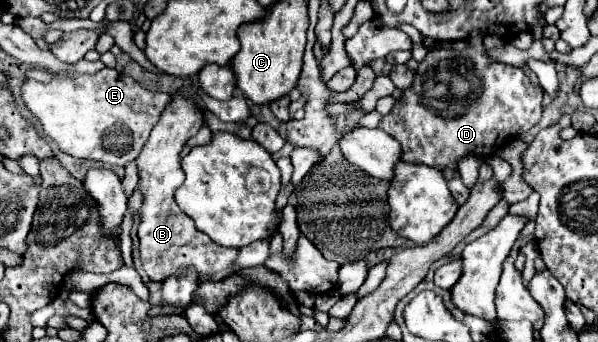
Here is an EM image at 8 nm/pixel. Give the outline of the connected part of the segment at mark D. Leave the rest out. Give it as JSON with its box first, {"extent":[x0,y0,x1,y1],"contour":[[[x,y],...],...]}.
{"extent":[380,32,542,170],"contour":[[[478,32],[470,34],[470,42],[472,48],[464,52],[430,52],[426,60],[420,62],[418,72],[414,74],[414,84],[404,90],[404,98],[398,100],[394,110],[382,118],[380,128],[402,144],[404,162],[426,164],[438,170],[456,168],[456,160],[464,156],[490,156],[500,146],[504,146],[506,140],[528,132],[540,122],[542,88],[532,86],[520,68],[490,60],[484,54],[482,36]]]}

